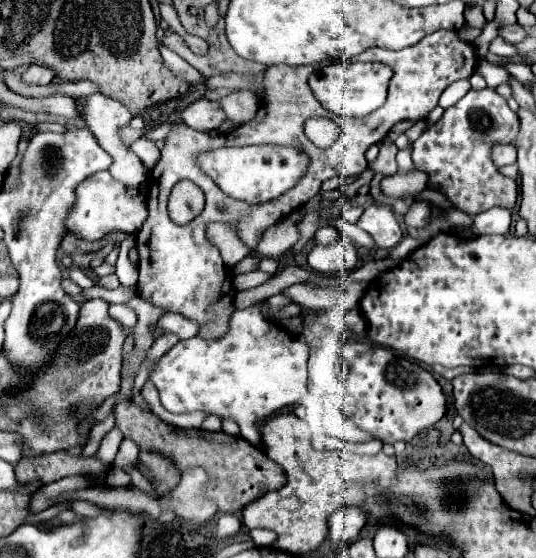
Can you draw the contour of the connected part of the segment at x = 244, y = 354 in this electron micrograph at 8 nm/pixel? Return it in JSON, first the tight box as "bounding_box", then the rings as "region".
{"bounding_box":[149,302,309,444],"region":[[[259,302],[245,308],[235,310],[229,318],[227,334],[221,338],[201,338],[193,336],[189,340],[179,340],[169,352],[165,352],[151,368],[149,380],[157,386],[161,394],[161,404],[175,414],[183,412],[207,412],[219,418],[231,418],[239,424],[241,436],[251,444],[259,442],[259,424],[271,416],[273,412],[281,410],[283,406],[297,404],[307,392],[307,358],[309,348],[301,342],[295,334],[293,338],[285,328],[267,322],[259,312]]]}

